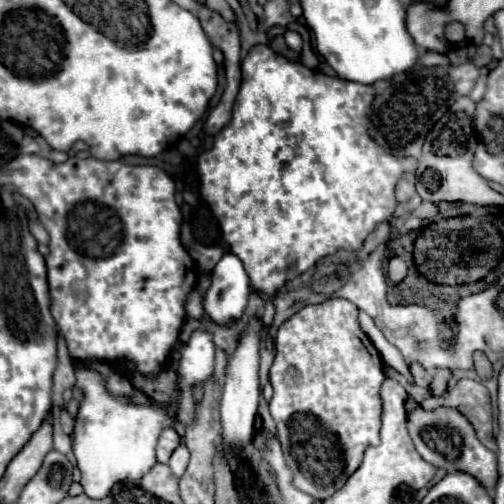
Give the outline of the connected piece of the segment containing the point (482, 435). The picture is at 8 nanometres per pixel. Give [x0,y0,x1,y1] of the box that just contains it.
[420,379,496,451]

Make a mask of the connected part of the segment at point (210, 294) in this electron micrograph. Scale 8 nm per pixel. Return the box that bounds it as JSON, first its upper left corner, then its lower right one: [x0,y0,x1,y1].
[202,253,250,325]

